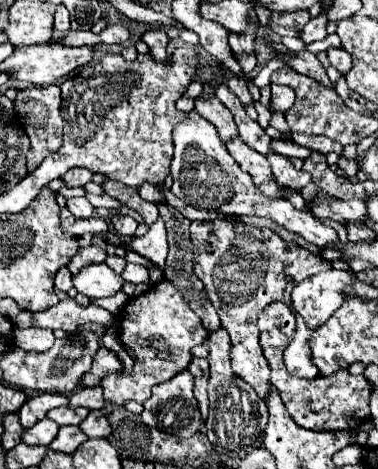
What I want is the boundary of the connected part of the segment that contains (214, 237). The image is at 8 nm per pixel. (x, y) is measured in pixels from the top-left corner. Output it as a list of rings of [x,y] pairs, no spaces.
[[[217,218],[213,222],[191,222],[191,240],[195,246],[195,272],[203,280],[207,296],[213,302],[221,324],[229,332],[233,344],[231,360],[235,374],[249,382],[261,398],[267,394],[271,368],[259,346],[257,318],[265,306],[281,300],[296,317],[295,334],[291,338],[289,348],[285,350],[287,370],[299,378],[315,378],[317,366],[311,360],[311,350],[307,343],[311,330],[303,318],[293,310],[291,292],[303,278],[329,270],[331,264],[323,264],[323,260],[313,252],[283,240],[277,232],[269,228],[255,228],[241,222],[231,222],[229,218]]]

